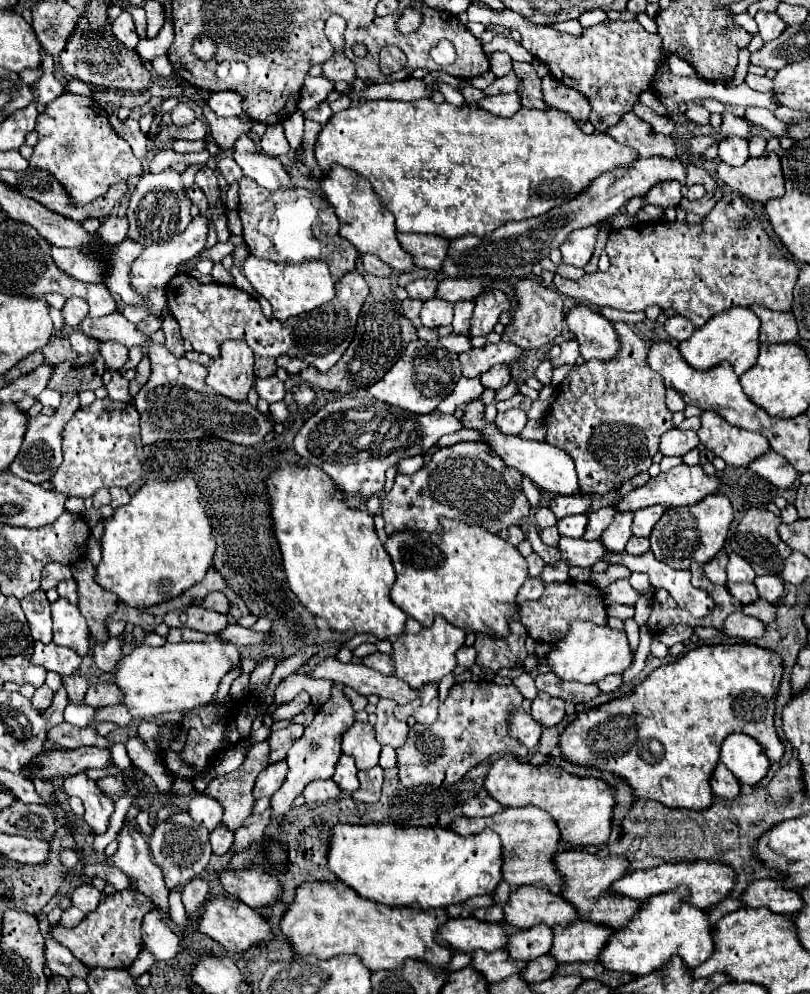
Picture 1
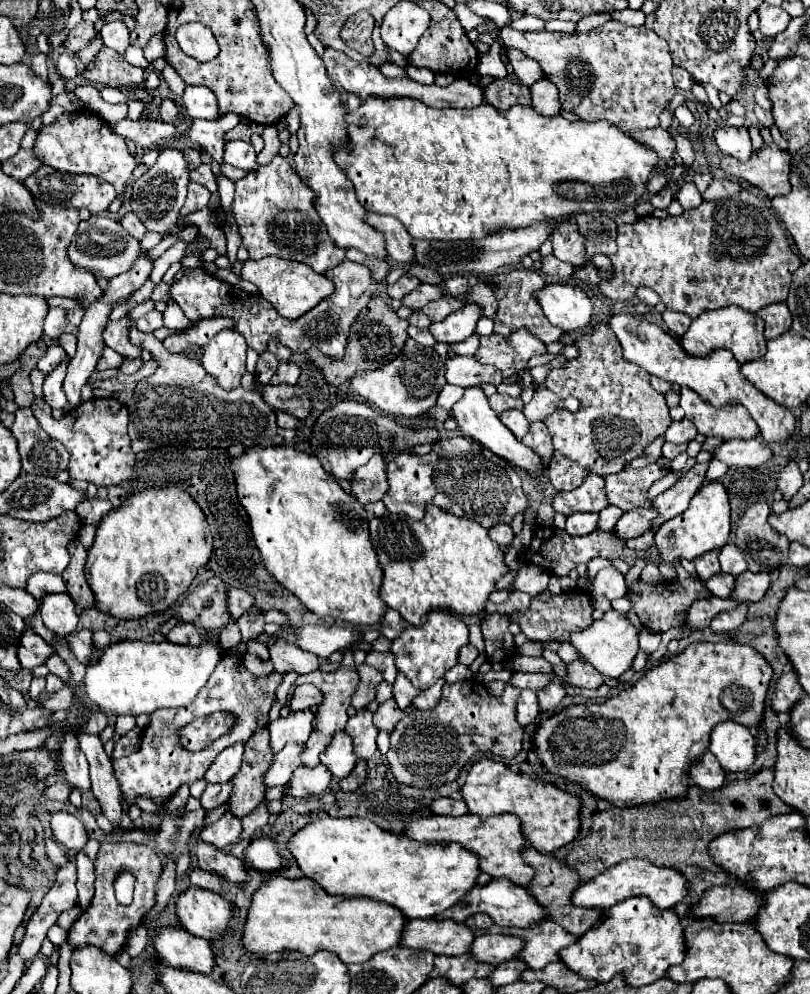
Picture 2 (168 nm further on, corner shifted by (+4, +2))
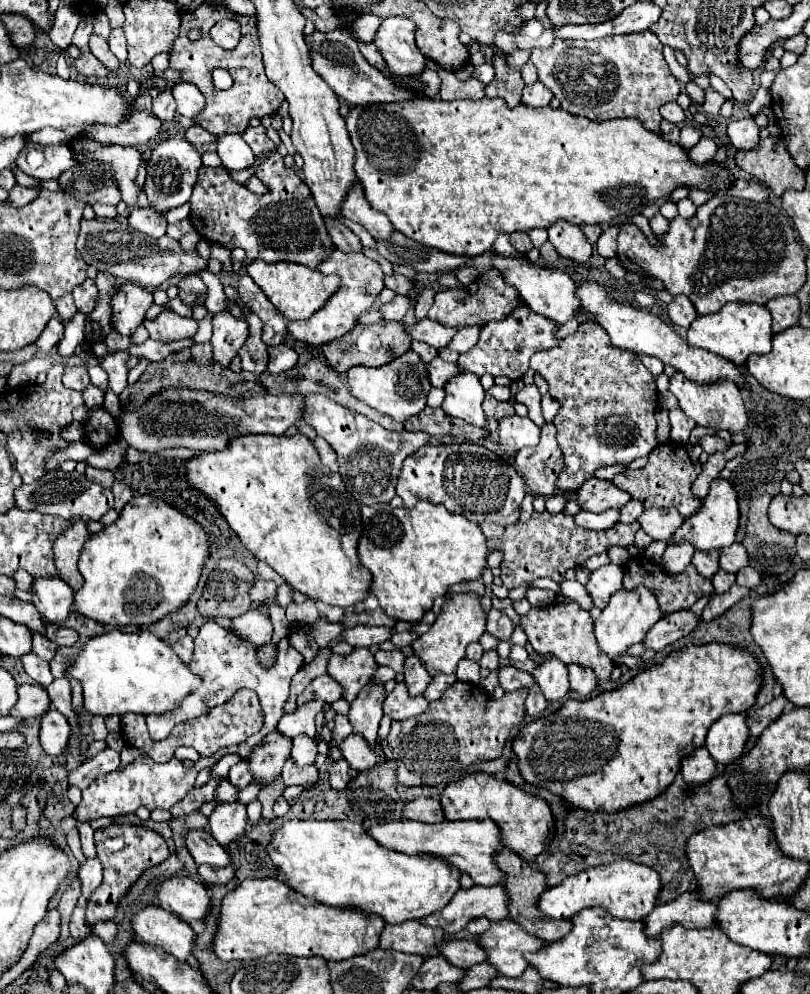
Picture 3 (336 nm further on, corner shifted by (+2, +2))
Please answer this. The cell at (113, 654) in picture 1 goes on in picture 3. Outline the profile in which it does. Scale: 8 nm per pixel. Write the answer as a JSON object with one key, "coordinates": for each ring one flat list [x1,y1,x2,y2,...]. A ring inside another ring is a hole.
{"coordinates":[[44,622,44,626,46,626,46,636,56,646,74,646,78,642,78,632,70,630,70,628,64,628,64,626,58,626,58,624,50,624,50,622]]}

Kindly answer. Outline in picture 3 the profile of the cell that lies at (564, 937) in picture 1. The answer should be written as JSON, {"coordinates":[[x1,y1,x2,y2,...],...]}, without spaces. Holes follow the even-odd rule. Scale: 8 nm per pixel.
{"coordinates":[[502,920,490,924,490,930,480,934,478,944,484,946,486,962,494,966,500,976,516,978,528,968,522,954,540,950,546,942,528,934,522,926,514,926,512,920]]}

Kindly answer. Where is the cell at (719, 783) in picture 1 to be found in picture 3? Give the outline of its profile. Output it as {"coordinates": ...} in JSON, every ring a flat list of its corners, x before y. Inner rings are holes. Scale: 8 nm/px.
{"coordinates":[[704,746,692,750,692,754,682,758,680,774,690,784,704,784,712,778,714,772,716,772,716,762]]}

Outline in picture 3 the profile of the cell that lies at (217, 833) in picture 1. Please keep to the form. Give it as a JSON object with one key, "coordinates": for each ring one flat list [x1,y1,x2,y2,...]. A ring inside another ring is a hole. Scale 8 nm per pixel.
{"coordinates":[[220,802,210,814,210,834,222,844,228,846,246,832,246,806,242,802]]}

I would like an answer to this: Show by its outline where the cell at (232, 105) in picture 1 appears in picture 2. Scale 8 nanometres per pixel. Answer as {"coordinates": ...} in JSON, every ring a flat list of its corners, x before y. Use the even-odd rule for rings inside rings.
{"coordinates":[[186,86,182,94,182,104,190,118,204,118,204,120,220,118,216,96,206,86]]}

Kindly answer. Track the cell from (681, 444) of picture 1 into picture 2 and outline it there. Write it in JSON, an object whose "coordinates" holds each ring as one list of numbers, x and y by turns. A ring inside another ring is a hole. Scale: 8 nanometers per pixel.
{"coordinates":[[688,418,680,420,680,422,672,422,672,426,666,430,664,434,664,442,672,442,672,444,688,444,696,438,696,426,692,426,692,422]]}

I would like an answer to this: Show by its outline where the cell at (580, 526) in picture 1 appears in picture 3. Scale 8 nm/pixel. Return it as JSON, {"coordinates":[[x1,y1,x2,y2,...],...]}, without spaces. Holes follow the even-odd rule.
{"coordinates":[[606,510,602,514,590,514,590,512,580,512,574,516,576,524,586,528,586,530,608,530,610,526,614,526,620,518,620,510]]}

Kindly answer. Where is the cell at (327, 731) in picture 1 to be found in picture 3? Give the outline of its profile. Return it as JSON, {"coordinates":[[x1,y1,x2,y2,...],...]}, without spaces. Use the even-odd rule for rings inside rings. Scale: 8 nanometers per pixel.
{"coordinates":[[358,646,348,656,332,654,328,662,328,674,340,682,344,688,344,698,352,702,360,688,370,682,370,678,376,674,378,664,374,662,374,654,370,648]]}

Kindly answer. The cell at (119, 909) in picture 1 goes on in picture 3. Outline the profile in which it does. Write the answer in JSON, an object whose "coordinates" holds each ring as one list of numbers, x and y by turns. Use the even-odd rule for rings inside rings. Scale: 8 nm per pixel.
{"coordinates":[[110,824,108,828,96,830,94,842,96,842,98,860,102,862,102,868,104,868,104,880,88,898,88,906,86,906,86,922,88,924,94,924,98,920,114,920,118,898,138,880,138,876,148,866,160,864,170,856,166,840,158,832,154,832,146,826]]}

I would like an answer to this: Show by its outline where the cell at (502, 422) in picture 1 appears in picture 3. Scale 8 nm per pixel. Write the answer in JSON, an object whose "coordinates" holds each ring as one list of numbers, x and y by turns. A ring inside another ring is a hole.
{"coordinates":[[508,416,500,420,498,444,508,454,514,456,522,446,536,446,540,438,540,428,530,418]]}

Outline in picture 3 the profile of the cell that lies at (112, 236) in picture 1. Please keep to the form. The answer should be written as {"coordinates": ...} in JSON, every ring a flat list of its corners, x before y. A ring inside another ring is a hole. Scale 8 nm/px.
{"coordinates":[[134,208,128,216,128,222,134,230,144,232,146,236,152,236,152,238,164,236,168,226,164,214,158,214,156,210,150,210,150,208]]}

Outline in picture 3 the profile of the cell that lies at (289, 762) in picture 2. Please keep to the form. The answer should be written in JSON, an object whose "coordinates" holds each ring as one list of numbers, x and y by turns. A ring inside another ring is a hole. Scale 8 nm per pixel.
{"coordinates":[[298,734,294,738,294,746,292,746,292,758,296,760,296,766,308,766,314,764,314,758,318,754,318,742,306,734]]}

